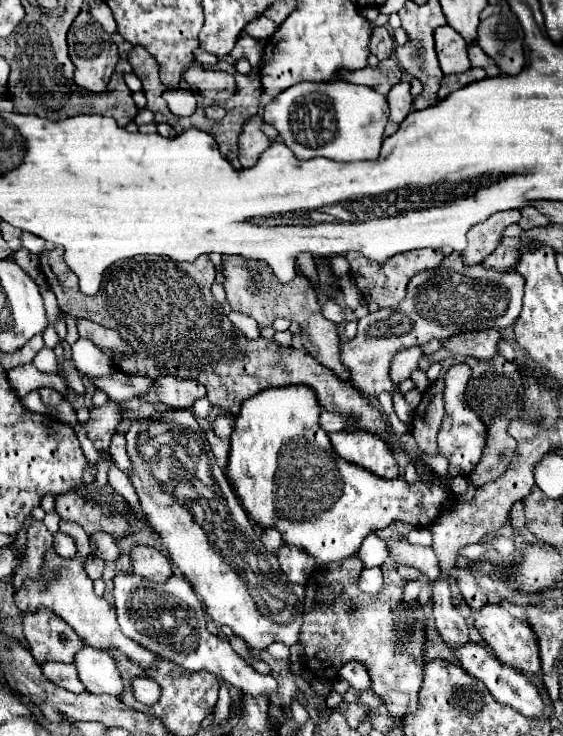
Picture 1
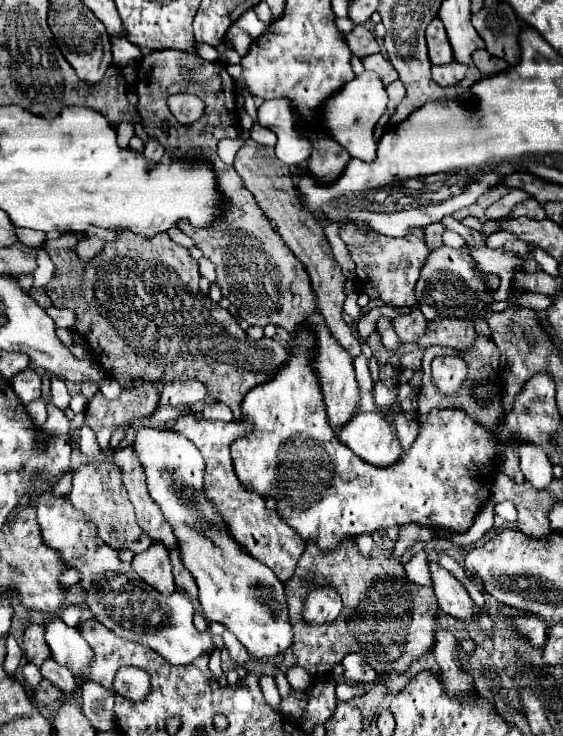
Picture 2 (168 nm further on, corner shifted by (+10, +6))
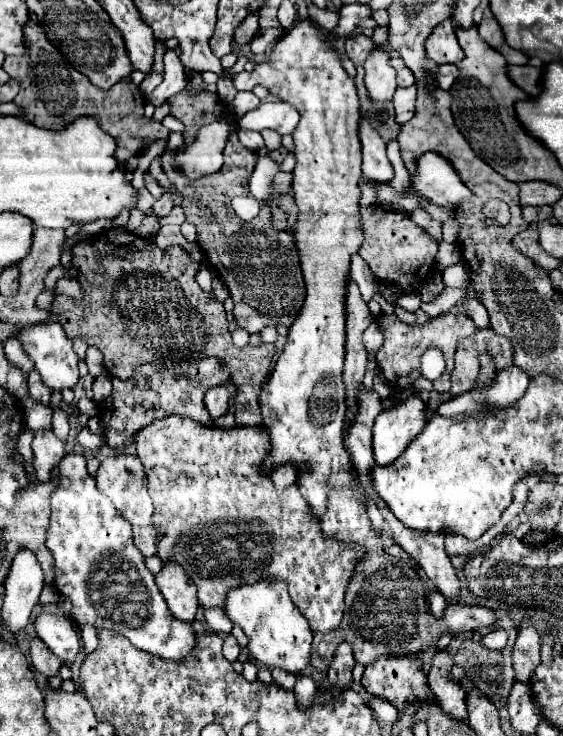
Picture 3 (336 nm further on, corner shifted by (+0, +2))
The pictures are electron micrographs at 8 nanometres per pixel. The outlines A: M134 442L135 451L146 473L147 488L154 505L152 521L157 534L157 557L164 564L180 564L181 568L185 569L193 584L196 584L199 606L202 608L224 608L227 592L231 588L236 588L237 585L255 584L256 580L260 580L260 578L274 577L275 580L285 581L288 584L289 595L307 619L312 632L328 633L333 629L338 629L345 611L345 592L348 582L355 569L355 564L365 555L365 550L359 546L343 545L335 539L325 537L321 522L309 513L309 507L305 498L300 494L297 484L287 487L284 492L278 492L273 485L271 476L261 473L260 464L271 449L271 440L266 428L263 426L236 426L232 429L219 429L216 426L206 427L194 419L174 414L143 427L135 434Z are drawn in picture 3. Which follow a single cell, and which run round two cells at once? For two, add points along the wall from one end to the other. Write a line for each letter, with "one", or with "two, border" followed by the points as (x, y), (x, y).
A: one

